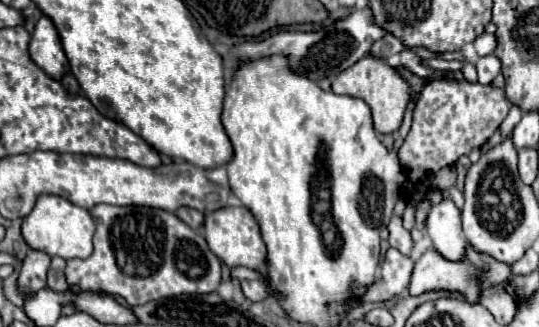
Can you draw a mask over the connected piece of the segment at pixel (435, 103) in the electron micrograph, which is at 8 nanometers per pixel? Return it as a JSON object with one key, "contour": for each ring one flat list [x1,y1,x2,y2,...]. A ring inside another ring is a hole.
{"contour":[[431,80,425,84,413,112,413,124,405,136,397,158,401,168,405,168,403,194,409,196,409,204,415,206,417,228,425,230,425,220,431,210,429,190,431,178,437,170,453,166,461,156,483,146,499,128,509,112,507,98,503,90,483,84,469,84,457,80]]}

